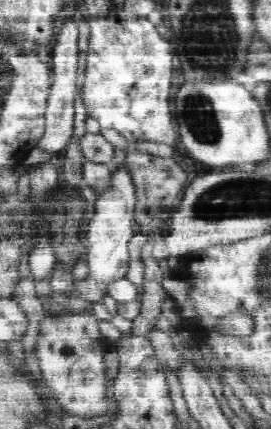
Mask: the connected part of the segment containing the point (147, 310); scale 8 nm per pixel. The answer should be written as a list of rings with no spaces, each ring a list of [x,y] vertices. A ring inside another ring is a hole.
[[[147,279],[143,284],[141,293],[141,308],[139,314],[133,319],[135,333],[133,335],[149,335],[157,329],[163,307],[168,304],[170,298],[163,288],[162,280]]]

